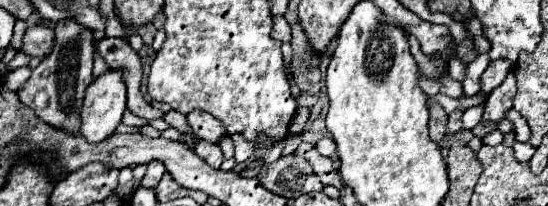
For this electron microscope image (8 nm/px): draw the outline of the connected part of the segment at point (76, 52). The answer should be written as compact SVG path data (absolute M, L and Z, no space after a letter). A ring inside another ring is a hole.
M63 19L55 25L55 47L49 55L41 59L41 63L33 69L33 75L29 81L17 91L19 99L31 107L37 117L53 127L65 129L67 133L77 133L79 131L79 113L83 105L83 93L87 85L93 81L91 71L93 71L93 53L95 53L95 39L93 31L77 23L75 19ZM39 91L45 91L49 95L49 103L45 109L39 109L35 105L35 95Z

